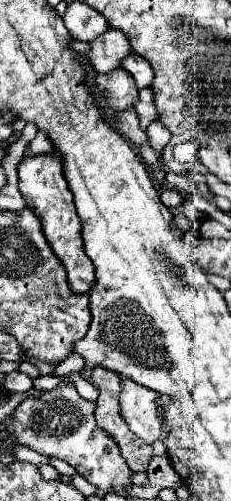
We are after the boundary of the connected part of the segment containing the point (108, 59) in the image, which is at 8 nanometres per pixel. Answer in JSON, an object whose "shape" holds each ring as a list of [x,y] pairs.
{"shape":[[[108,29],[90,45],[92,49],[86,57],[98,73],[110,73],[114,67],[120,67],[122,59],[126,59],[132,53],[130,39],[118,29]]]}

